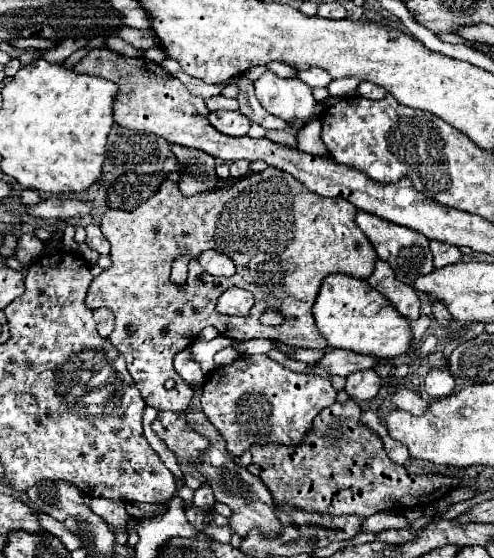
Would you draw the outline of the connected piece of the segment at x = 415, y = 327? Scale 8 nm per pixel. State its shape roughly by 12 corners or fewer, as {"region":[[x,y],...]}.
{"region":[[421,315],[410,322],[413,343],[419,343],[431,319]]}

